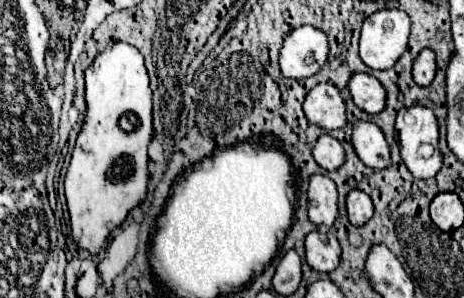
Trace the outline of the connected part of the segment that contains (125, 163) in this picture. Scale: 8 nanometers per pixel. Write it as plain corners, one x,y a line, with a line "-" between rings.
113,43
103,53
95,57
91,67
85,71
87,89
87,117
83,129
77,137
69,169
65,173
65,197
71,215
71,235
79,249
87,249
91,255
99,255
109,233
117,229
129,215
131,209
141,205
147,197
149,181
149,155
147,147
153,139
151,123
151,89
147,69
143,65
141,53
127,43

